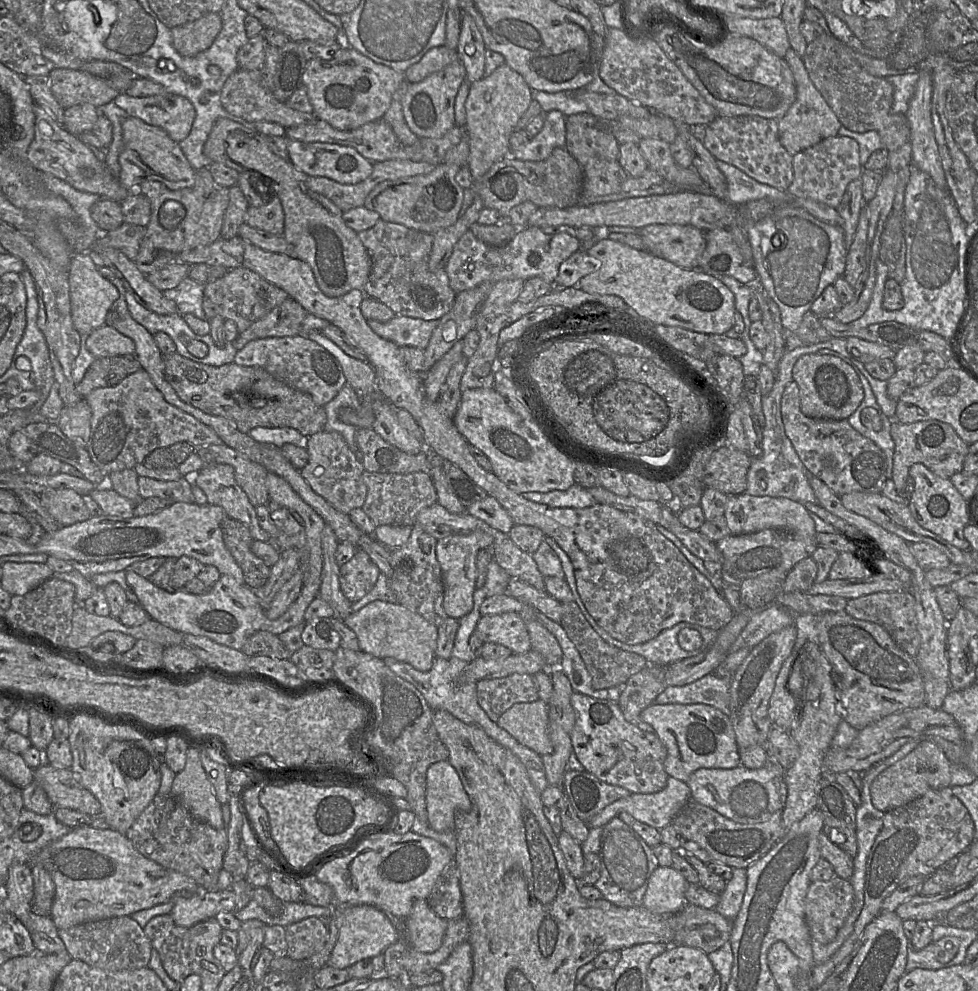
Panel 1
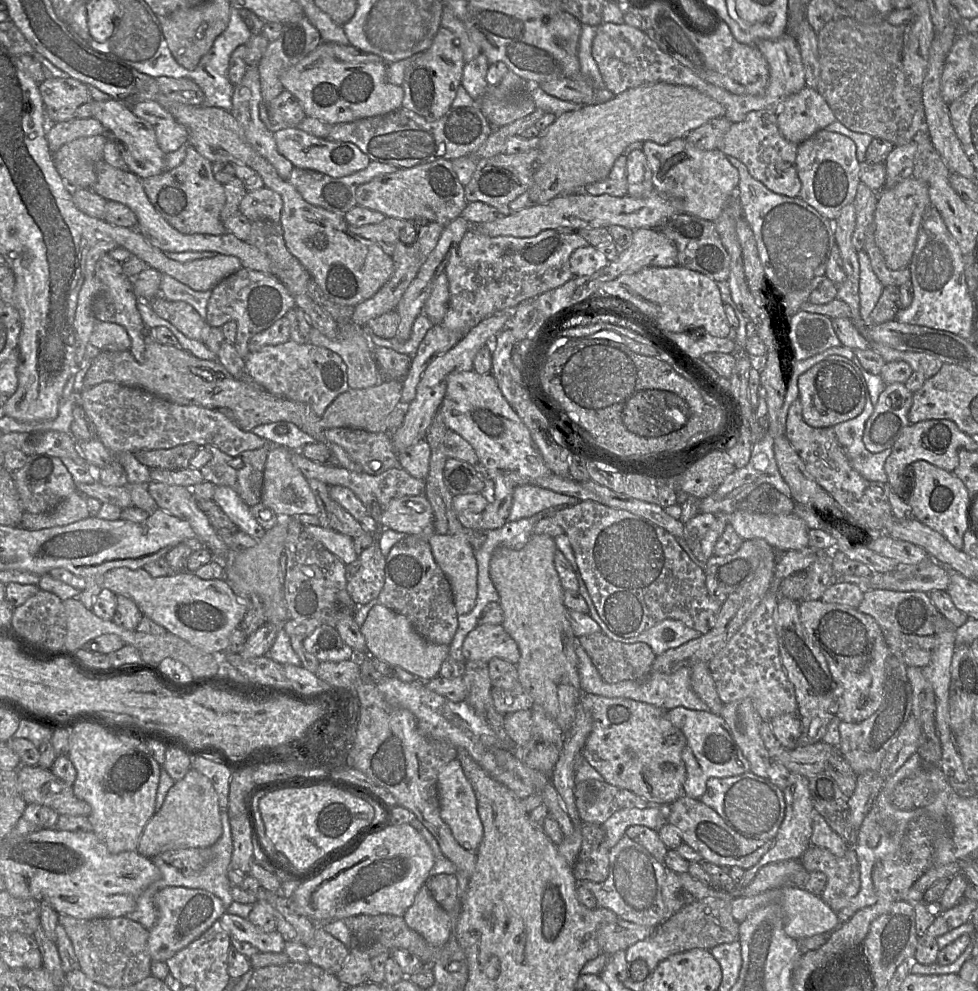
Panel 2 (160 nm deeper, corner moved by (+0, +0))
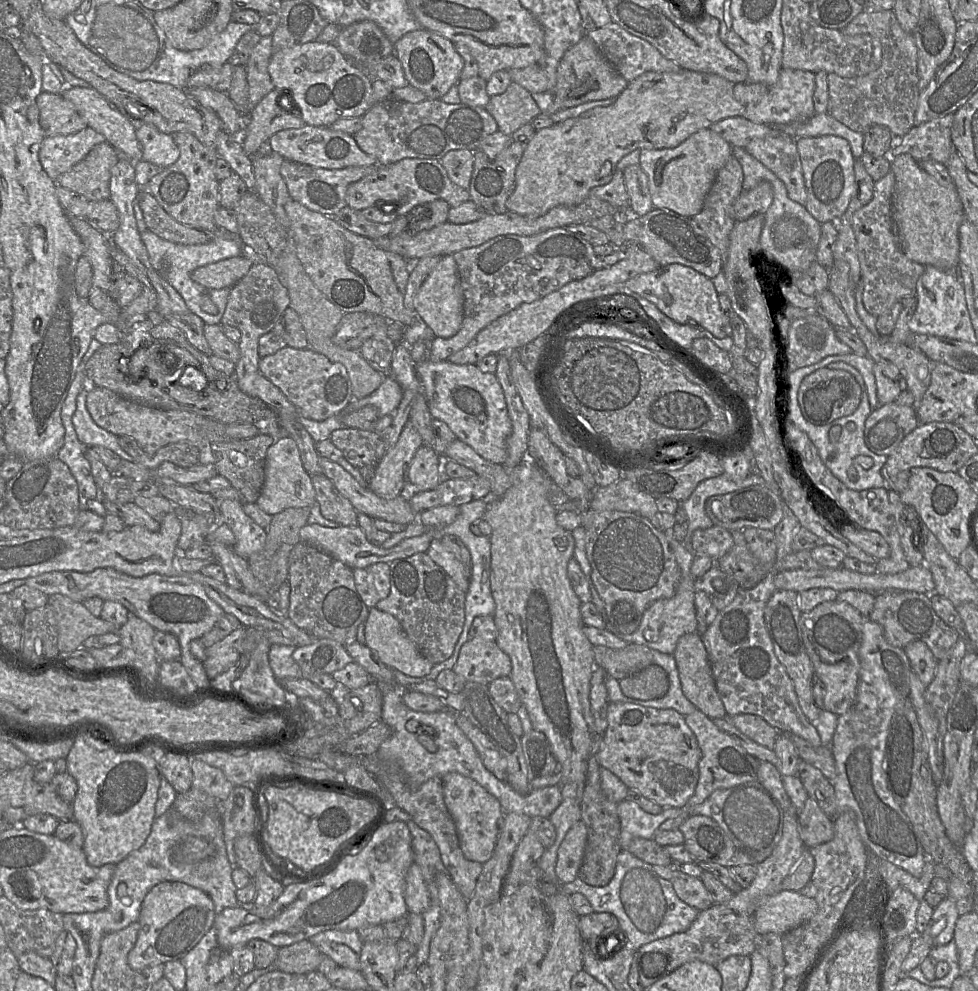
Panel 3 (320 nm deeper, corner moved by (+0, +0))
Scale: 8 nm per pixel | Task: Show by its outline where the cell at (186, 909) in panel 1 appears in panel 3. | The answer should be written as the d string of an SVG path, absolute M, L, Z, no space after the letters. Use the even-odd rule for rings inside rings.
M161 882L143 900L140 930L128 954L128 964L140 972L148 966L165 964L186 956L209 932L215 920L214 903L203 891L182 882Z

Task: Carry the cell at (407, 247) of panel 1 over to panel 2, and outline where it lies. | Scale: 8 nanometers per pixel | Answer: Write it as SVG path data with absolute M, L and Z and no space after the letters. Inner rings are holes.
M386 217L378 224L353 226L348 229L362 238L375 242L381 249L392 256L396 244L400 241L401 231L408 225L408 220Z

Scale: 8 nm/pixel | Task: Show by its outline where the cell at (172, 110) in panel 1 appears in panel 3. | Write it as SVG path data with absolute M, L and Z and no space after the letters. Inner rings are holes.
M152 124L137 128L136 135L142 149L142 160L164 169L178 160L180 149L172 135L159 131Z

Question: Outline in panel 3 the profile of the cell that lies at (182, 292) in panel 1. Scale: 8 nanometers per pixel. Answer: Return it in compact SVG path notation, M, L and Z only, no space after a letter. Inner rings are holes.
M138 200L134 203L134 214L137 222L137 227L141 233L142 241L147 249L149 260L155 270L162 273L164 278L170 283L175 290L182 296L190 312L196 314L202 319L206 325L214 324L220 325L222 316L224 314L230 288L211 289L206 288L191 278L192 272L201 267L220 260L236 257L244 254L244 246L239 241L237 235L218 235L217 233L211 234L211 239L201 245L182 245L172 243L161 239L147 229L144 220L143 212L139 206ZM205 297L209 297L217 306L217 314L208 314L201 308L201 302Z

